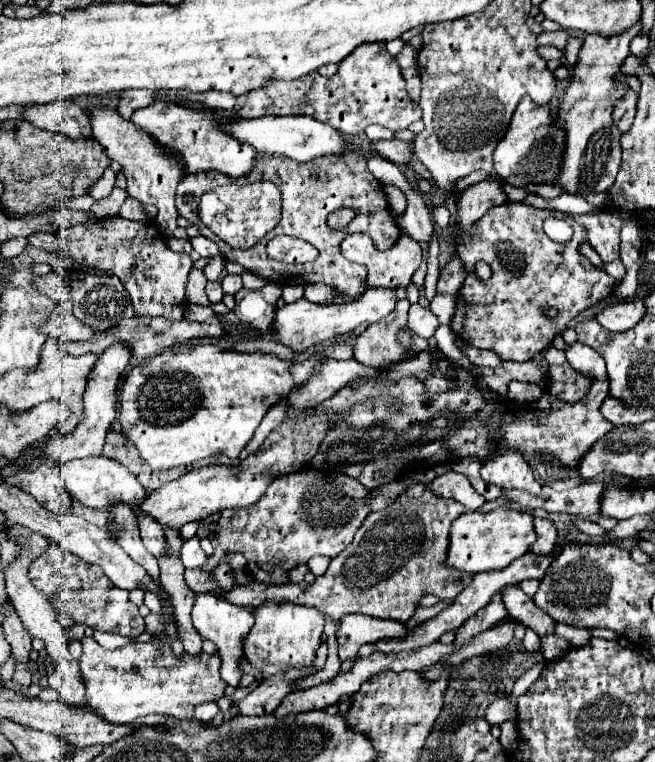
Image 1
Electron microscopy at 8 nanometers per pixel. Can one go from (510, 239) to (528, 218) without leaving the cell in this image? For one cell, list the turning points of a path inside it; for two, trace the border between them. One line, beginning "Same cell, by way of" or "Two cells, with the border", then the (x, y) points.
Same cell, by way of (519, 227)

